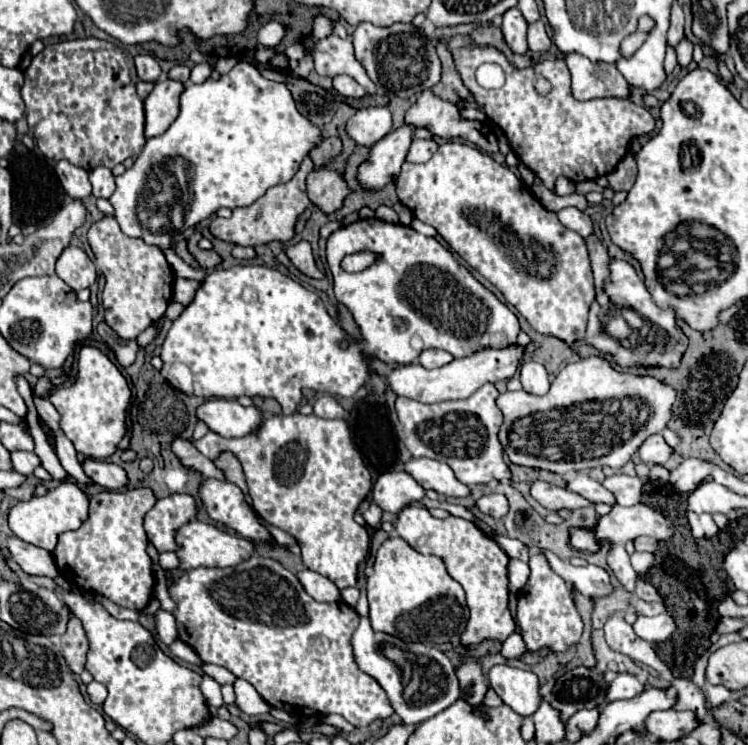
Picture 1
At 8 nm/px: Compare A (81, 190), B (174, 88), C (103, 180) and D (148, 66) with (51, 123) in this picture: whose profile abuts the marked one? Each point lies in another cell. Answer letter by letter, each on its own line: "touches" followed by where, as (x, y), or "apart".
A: touches (74, 164)
B: touches (144, 119)
C: touches (101, 165)
D: touches (136, 69)

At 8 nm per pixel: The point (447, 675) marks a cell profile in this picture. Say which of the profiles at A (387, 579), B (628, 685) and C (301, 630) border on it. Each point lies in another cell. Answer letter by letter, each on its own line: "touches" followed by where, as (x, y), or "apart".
A: touches (388, 632)
B: apart
C: touches (366, 672)

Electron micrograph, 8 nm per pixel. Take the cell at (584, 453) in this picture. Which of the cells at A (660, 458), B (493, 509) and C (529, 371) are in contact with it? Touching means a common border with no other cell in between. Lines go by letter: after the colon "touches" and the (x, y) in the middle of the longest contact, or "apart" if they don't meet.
A: touches (645, 440)
B: apart
C: touches (538, 394)

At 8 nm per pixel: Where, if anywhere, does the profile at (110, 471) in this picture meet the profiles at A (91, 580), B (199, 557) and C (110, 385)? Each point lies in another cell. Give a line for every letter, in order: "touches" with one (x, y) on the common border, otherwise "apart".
A: touches (117, 490)
B: apart
C: touches (97, 459)

